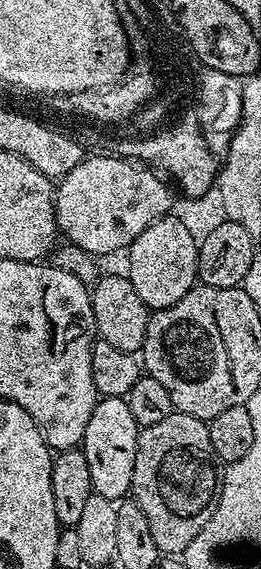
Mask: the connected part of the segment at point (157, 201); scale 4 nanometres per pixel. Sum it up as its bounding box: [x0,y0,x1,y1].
[53,154,174,257]

